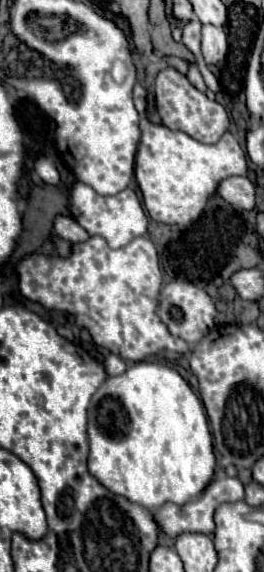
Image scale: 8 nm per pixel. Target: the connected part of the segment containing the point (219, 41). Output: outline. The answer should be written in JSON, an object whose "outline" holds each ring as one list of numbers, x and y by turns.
{"outline":[[203,25,203,39,201,39,201,51,203,57,209,65,217,65,225,59,229,49,227,43,227,35,223,31,223,27,215,27,215,25]]}

